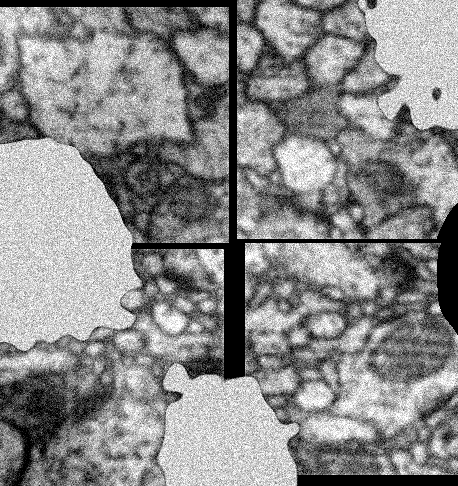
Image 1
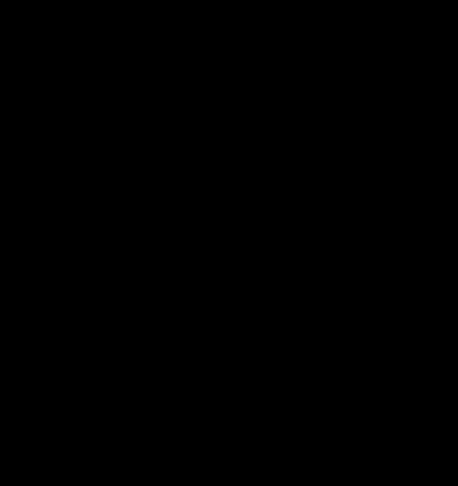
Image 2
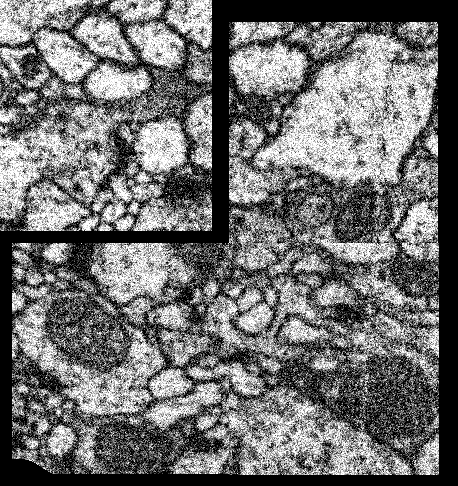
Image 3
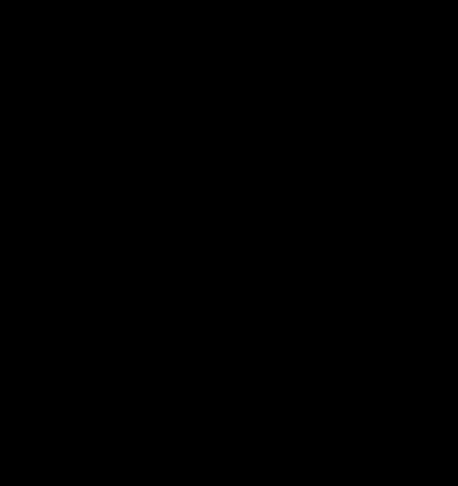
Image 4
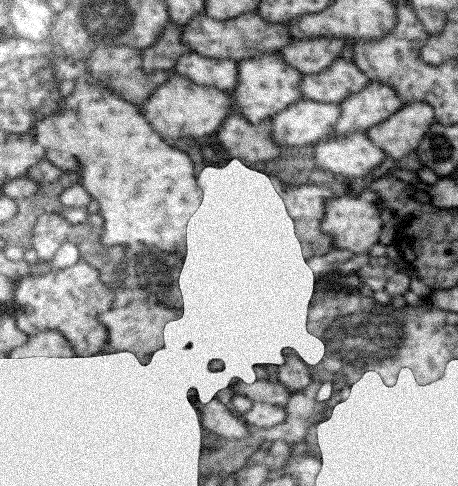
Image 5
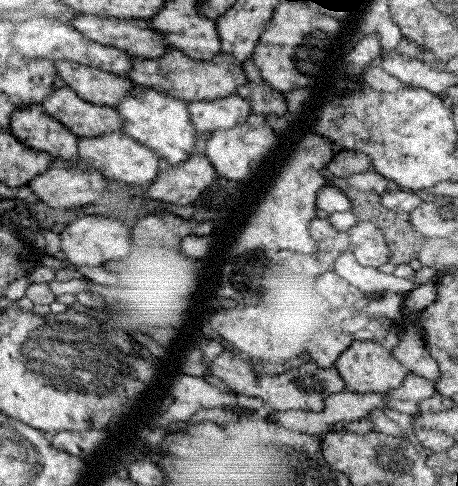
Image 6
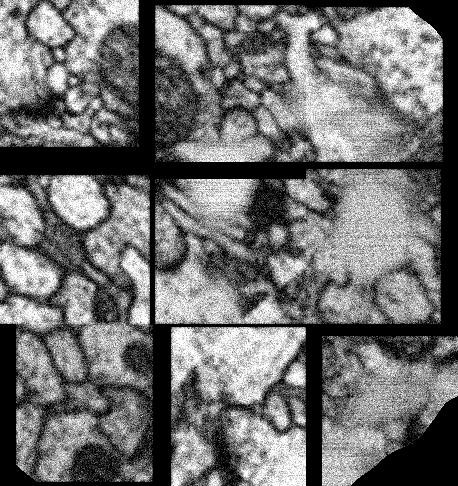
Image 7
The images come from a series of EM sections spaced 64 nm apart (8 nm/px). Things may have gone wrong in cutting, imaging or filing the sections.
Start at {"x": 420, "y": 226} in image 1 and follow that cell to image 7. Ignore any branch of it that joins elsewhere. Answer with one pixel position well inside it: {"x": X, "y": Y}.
{"x": 45, "y": 23}

